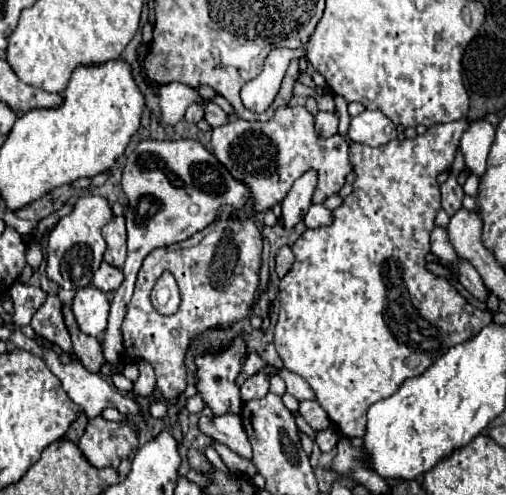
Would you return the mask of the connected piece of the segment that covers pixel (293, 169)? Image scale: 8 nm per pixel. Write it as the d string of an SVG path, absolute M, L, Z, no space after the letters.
M278 107L274 117L266 123L230 117L228 123L212 129L210 143L216 159L230 171L230 175L248 183L254 213L262 213L282 203L292 183L308 169L316 169L318 173L312 203L324 203L330 195L336 195L346 183L346 175L352 171L346 139L340 135L328 139L320 137L314 129L314 115L308 113L306 107Z

